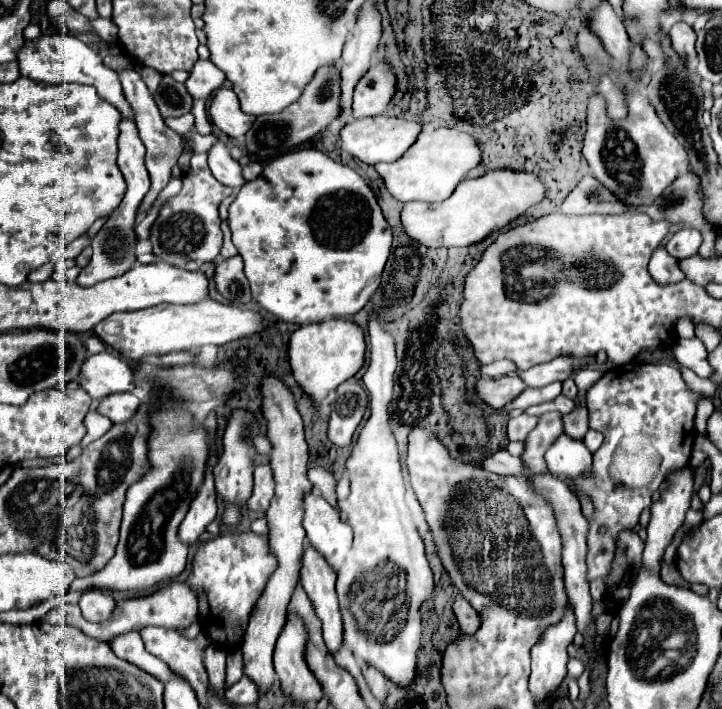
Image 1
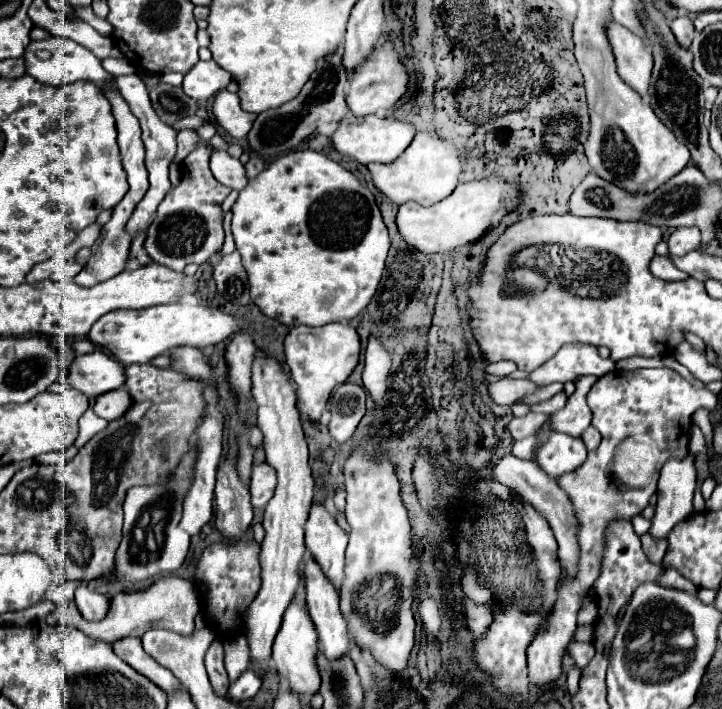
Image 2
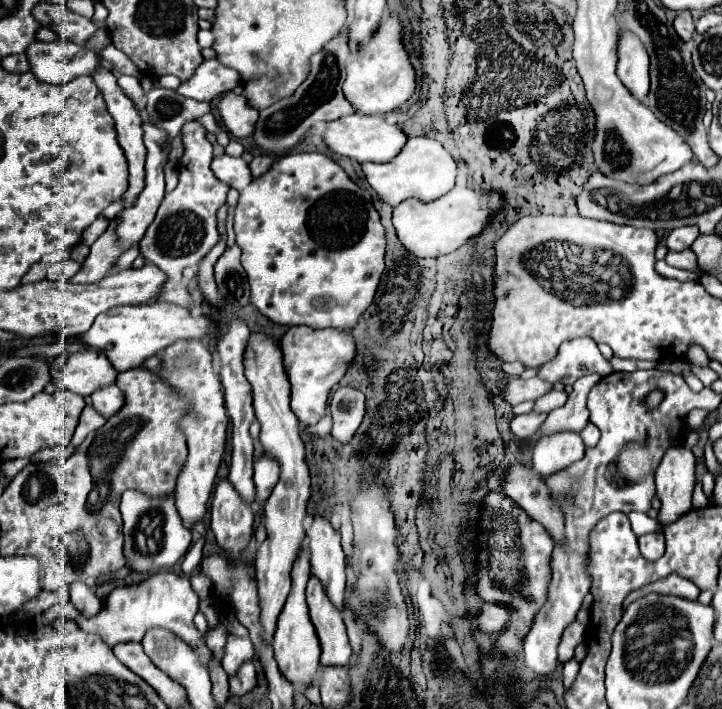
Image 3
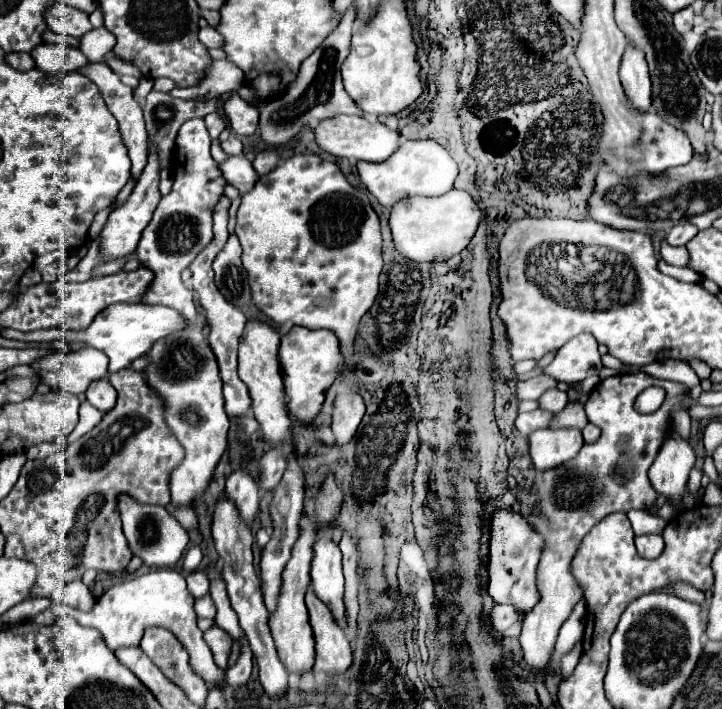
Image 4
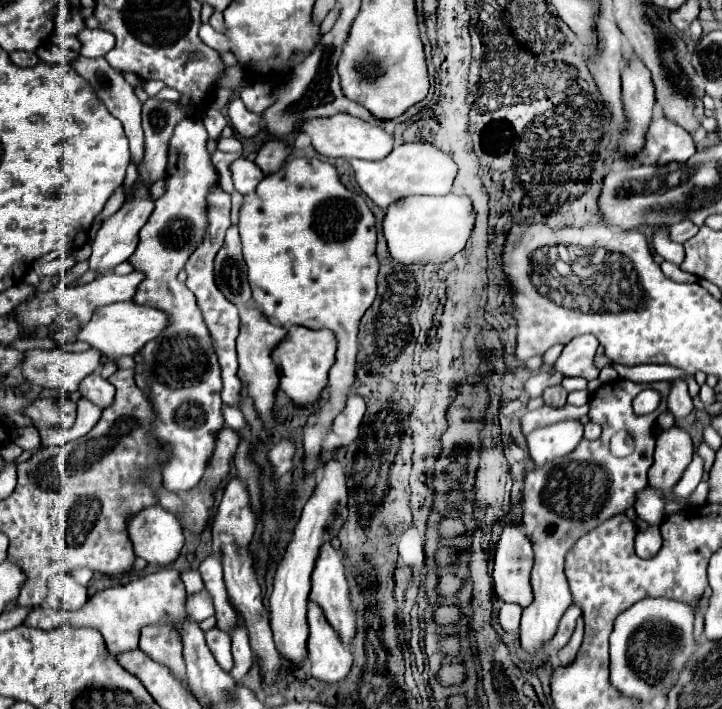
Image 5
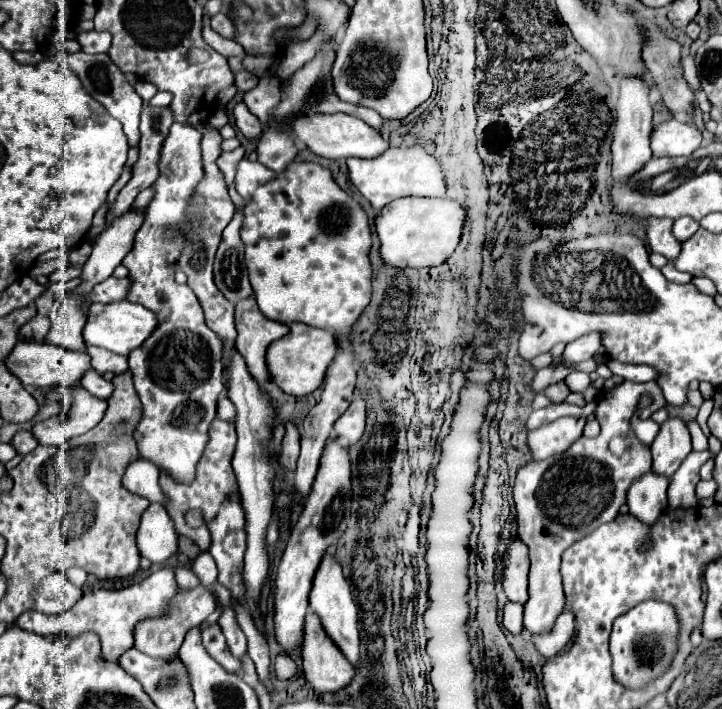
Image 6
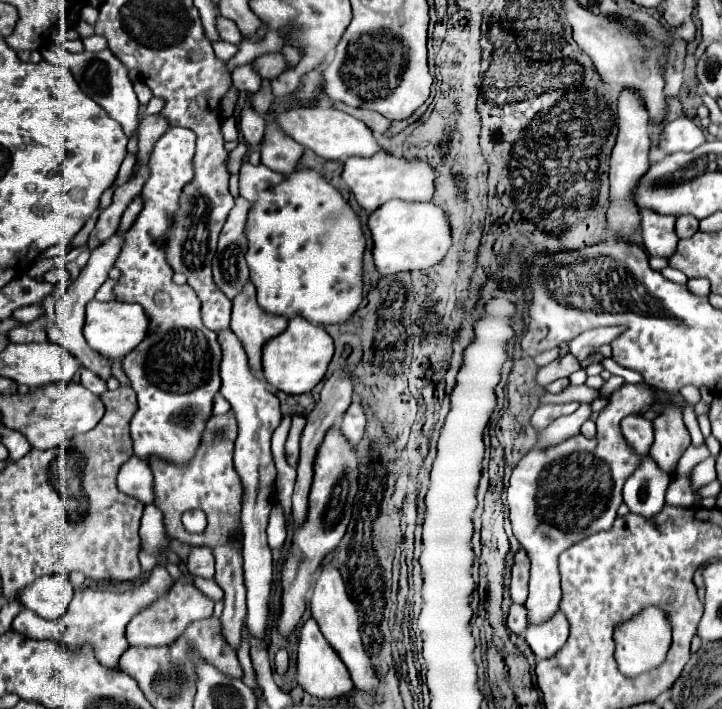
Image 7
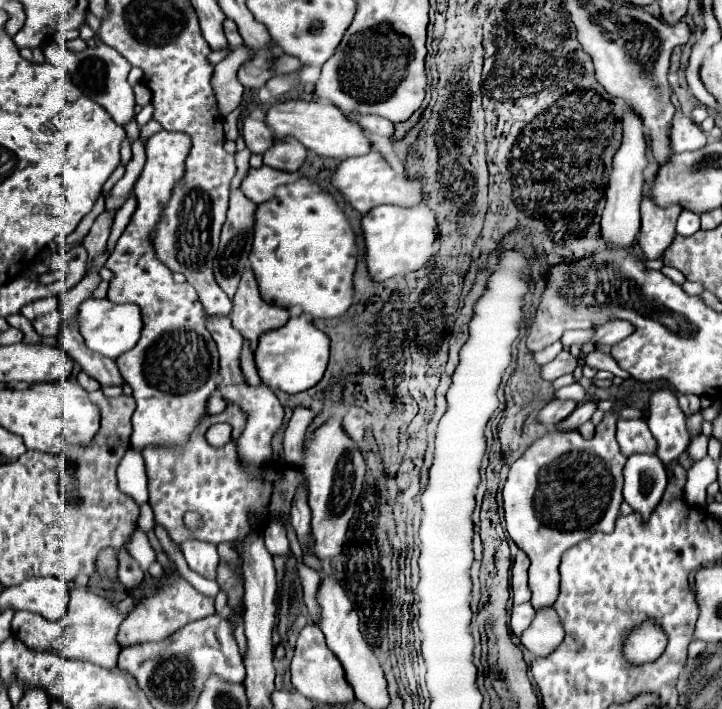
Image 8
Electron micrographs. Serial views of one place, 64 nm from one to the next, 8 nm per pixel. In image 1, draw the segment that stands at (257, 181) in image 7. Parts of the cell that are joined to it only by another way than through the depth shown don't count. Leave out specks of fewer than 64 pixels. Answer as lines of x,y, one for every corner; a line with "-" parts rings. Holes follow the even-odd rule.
216,142
208,150
208,166
210,166
214,178
220,180
222,184
228,184
232,188
240,188
244,184
240,164
236,160
232,160
228,148
222,142

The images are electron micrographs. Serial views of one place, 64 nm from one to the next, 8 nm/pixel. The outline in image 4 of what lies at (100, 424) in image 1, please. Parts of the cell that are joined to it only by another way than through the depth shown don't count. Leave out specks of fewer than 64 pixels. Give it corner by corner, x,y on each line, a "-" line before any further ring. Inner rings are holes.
84,400
82,406
80,406
80,422
78,422
78,426
74,428
74,432
68,436
68,442
76,442
76,440
82,438
86,432
90,432
96,424
100,424
102,416
104,416
104,414
102,414
100,410
96,410
88,400

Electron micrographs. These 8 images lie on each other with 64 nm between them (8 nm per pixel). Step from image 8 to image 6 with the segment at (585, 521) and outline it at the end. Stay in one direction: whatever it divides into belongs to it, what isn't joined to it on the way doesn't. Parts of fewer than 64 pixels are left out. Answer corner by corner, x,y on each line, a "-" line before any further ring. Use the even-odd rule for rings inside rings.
622,382
614,390
600,392
596,398
596,420
600,422
600,436
596,438
578,438
568,452
560,456
552,456
542,462
528,462
518,470
514,484
514,502
518,510
518,536
530,548
530,600
524,606
524,628
530,636
538,636
550,632
554,628
556,618
562,614
566,596
562,588
560,576
560,556
566,548
570,548
580,538
588,536
598,526
614,520
620,508
626,504
626,492
634,480
646,474
652,466
650,448
644,446
634,430
630,428
630,420
636,412
638,400
644,392
654,396
650,408
642,410
640,418
650,418
656,410
666,406
664,394
656,382
-
620,434
624,438
632,438
630,448
622,456
614,456
608,448
610,440

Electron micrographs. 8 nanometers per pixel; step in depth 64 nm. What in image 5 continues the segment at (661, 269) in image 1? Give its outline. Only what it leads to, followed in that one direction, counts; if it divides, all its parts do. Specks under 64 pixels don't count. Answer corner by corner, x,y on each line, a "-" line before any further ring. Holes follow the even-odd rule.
662,262
660,268
662,268
662,272
664,272
668,278
672,278
674,282
696,282
696,280
698,280
698,276
692,276
690,272
684,272
680,266
670,264
670,262

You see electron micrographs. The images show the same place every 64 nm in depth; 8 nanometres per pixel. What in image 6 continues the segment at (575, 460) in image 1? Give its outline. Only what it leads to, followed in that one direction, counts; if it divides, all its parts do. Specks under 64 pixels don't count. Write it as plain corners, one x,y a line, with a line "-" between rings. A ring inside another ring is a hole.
560,418
560,420
546,424
546,426
540,426
534,432
528,432
528,446
530,446
532,458
534,460
546,460
548,456
556,456
560,452
566,452
568,446
572,446
572,442
582,436
584,424
586,424
586,418

